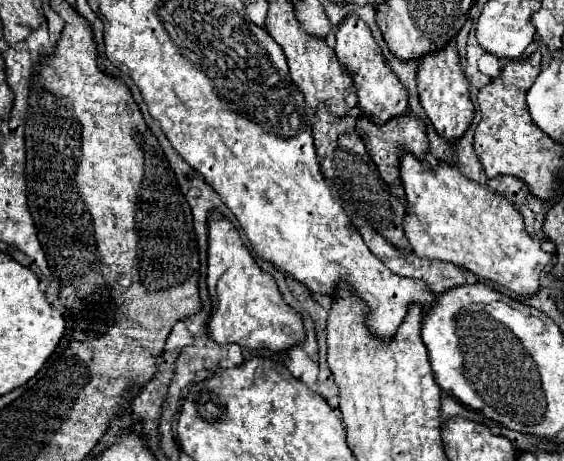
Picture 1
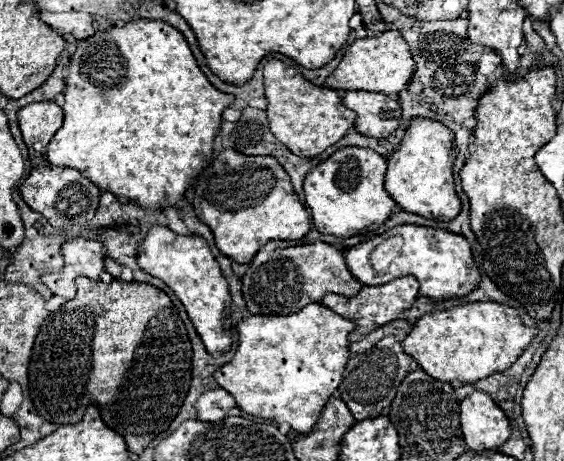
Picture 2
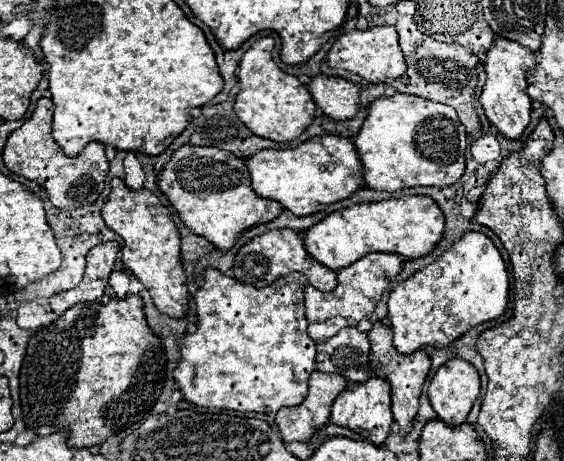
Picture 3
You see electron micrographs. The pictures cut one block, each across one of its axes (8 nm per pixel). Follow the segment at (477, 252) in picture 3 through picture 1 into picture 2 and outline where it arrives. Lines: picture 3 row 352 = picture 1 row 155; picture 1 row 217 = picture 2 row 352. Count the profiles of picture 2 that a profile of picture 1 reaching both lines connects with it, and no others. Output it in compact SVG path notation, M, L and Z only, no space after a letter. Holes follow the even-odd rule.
M470 302L470 304L454 306L450 310L438 310L438 312L420 316L414 322L412 332L404 338L402 348L408 356L412 356L422 366L424 372L434 376L436 380L472 382L472 380L482 380L494 372L506 370L516 360L516 356L520 356L520 352L524 352L524 348L530 344L530 340L536 334L538 334L538 328L524 326L514 308L508 310L506 306L496 304L496 302Z

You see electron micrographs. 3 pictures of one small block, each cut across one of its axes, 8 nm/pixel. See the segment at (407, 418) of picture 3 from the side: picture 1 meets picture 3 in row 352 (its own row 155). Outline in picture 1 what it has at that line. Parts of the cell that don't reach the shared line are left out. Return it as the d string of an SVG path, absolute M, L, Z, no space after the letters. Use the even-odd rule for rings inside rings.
M360 116L358 118L358 132L360 132L360 138L364 140L366 144L366 150L370 154L370 158L374 160L374 164L378 166L378 172L380 176L388 182L388 184L396 184L400 186L400 150L404 152L410 152L412 156L416 156L418 160L424 160L426 152L428 152L428 138L426 138L426 128L424 128L424 122L416 116L402 116L402 118L396 118L396 120L390 120L382 126L376 126L372 122L368 122L368 118Z

